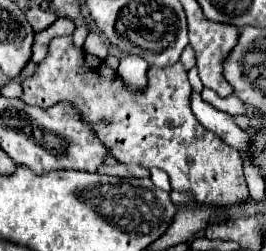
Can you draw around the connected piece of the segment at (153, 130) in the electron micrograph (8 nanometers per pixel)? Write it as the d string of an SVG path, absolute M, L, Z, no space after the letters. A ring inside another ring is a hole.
M57 37L49 45L49 55L39 63L37 71L23 81L23 101L29 105L39 107L51 107L59 101L71 101L87 119L101 141L111 149L111 155L125 163L125 165L141 165L141 167L159 167L169 175L171 187L181 193L191 193L195 197L197 205L211 205L211 207L231 207L241 205L249 193L247 193L247 181L243 175L243 161L241 155L227 143L223 143L215 133L207 131L191 113L189 107L189 95L191 85L187 81L187 71L181 63L175 67L159 69L151 67L147 71L149 85L141 93L131 93L123 81L113 73L103 59L87 53L85 49L77 49L71 41L71 37Z

